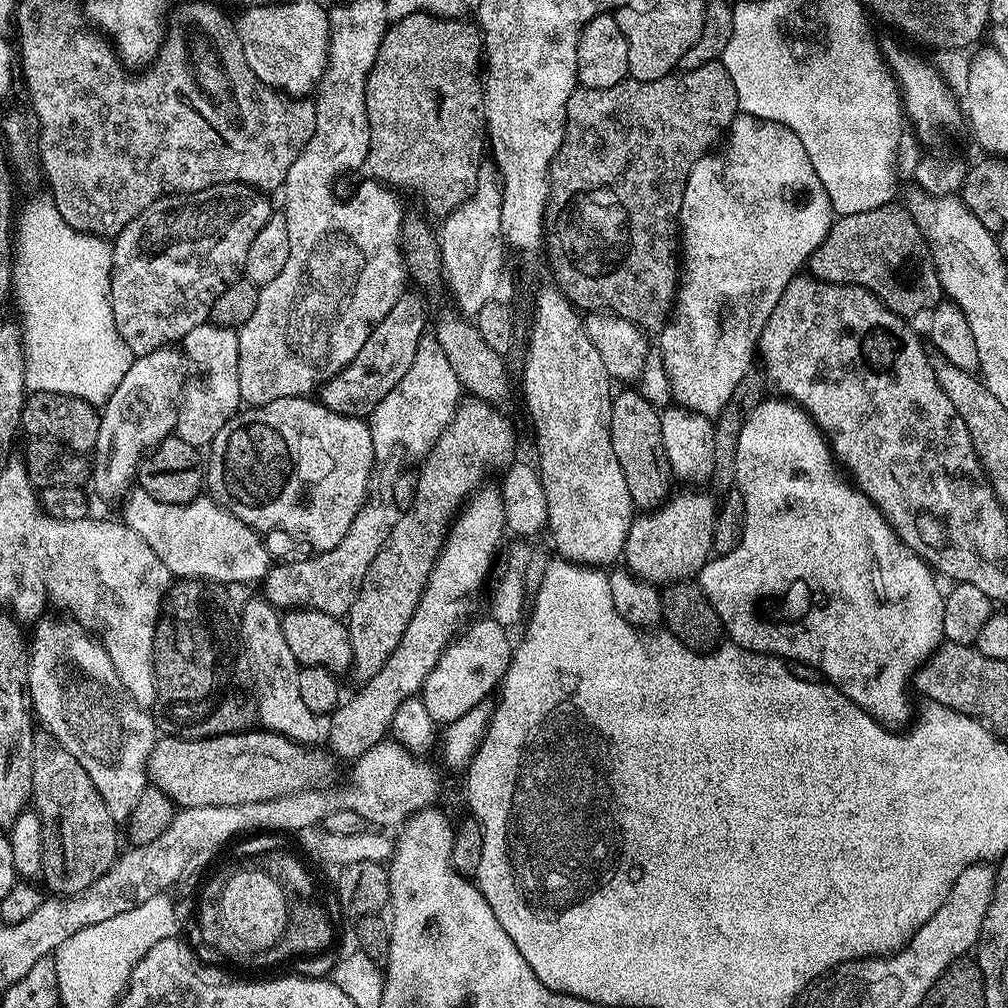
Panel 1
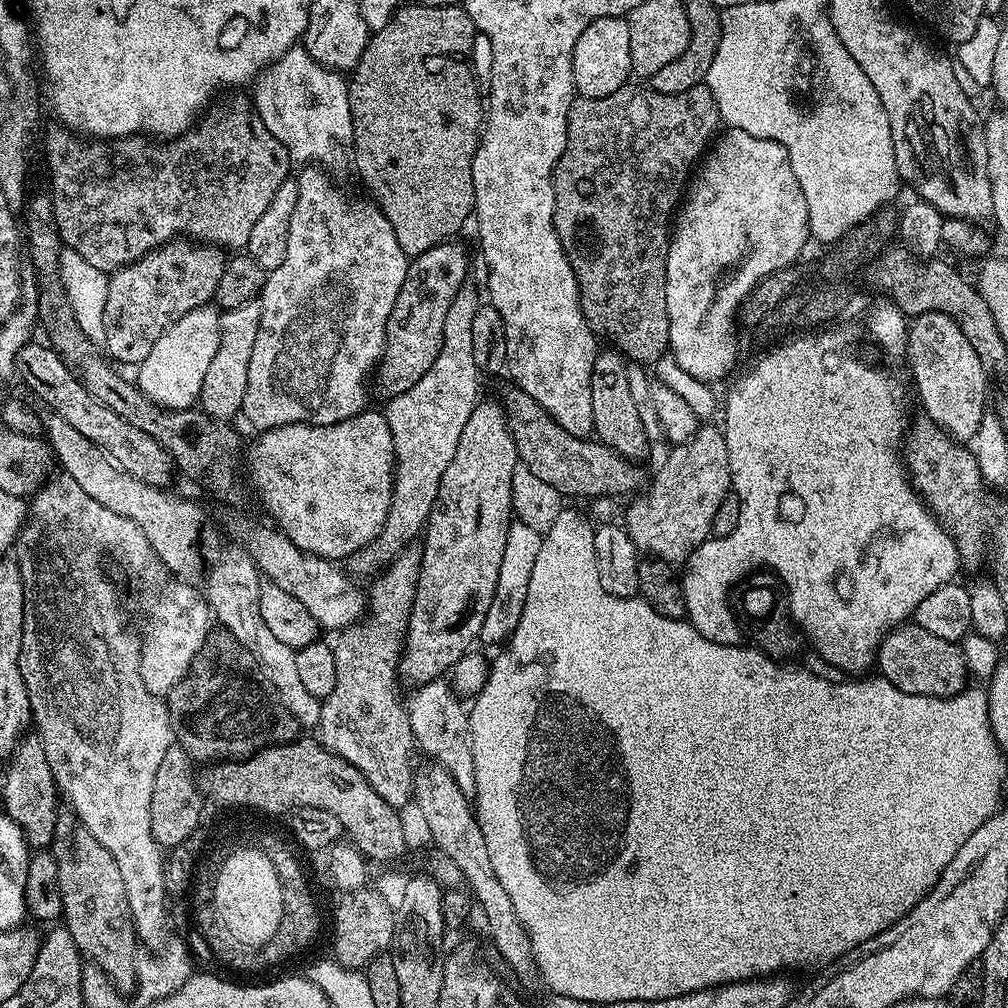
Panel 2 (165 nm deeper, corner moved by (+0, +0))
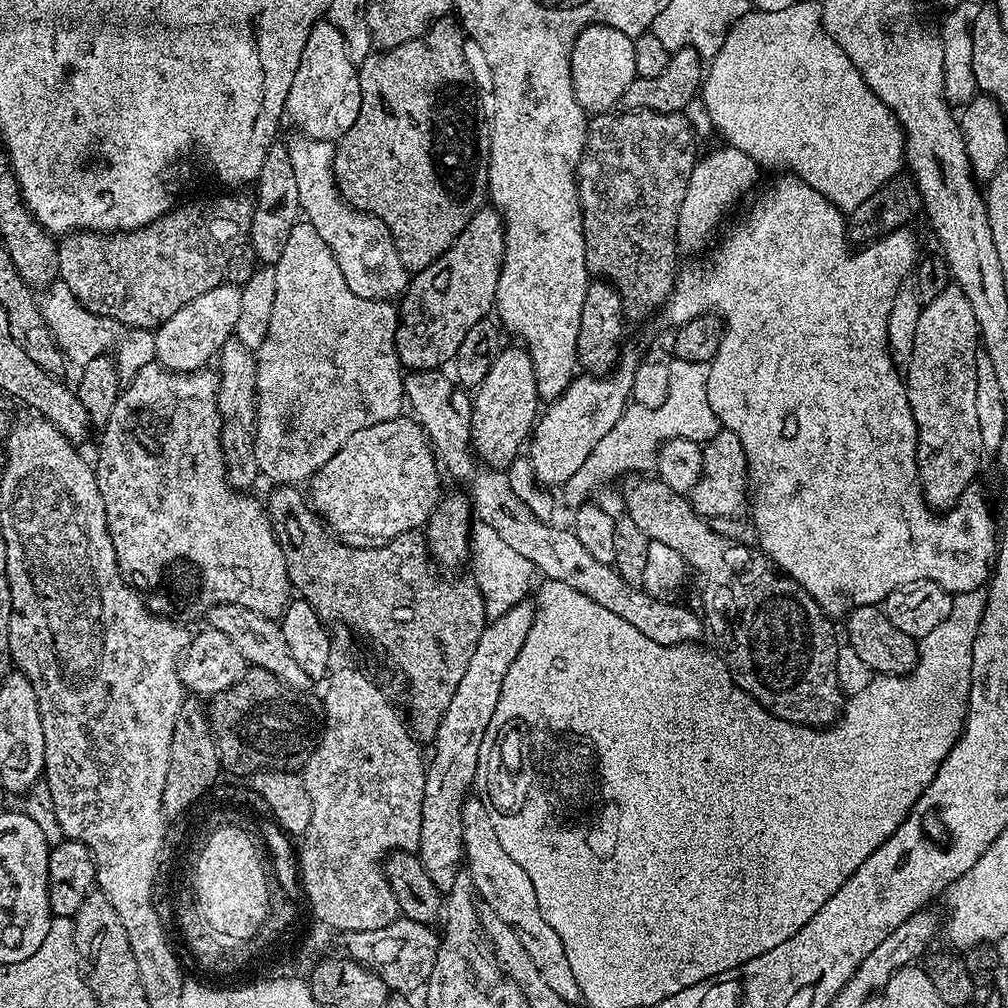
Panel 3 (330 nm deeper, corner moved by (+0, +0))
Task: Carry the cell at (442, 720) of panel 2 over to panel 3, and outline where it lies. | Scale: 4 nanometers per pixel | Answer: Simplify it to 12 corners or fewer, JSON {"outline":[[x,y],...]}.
{"outline":[[478,798],[462,806],[466,870],[571,1006],[578,982],[530,874]]}

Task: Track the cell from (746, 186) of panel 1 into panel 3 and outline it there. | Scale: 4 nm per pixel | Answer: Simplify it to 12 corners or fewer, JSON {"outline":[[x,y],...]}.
{"outline":[[723,147],[701,155],[676,243],[702,251],[724,211],[756,180],[757,161]]}

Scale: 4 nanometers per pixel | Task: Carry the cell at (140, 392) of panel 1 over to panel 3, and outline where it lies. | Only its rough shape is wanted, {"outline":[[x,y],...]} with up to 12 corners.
{"outline":[[227,282],[155,329],[156,360],[197,372],[233,339],[240,288]]}

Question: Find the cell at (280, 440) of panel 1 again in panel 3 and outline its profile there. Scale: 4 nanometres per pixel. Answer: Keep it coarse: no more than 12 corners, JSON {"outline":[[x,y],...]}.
{"outline":[[411,415],[351,436],[312,477],[337,537],[423,529],[442,468]]}

